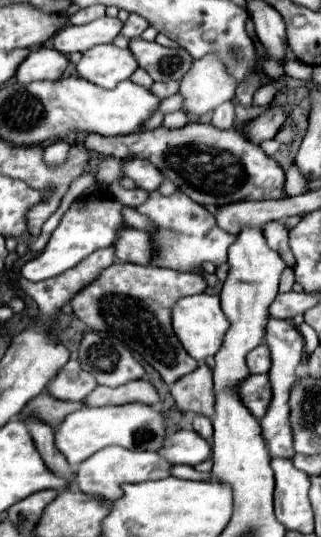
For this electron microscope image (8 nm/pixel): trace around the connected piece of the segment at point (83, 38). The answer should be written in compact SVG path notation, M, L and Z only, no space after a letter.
M108 16L98 18L98 20L94 20L90 24L84 24L84 26L72 26L72 24L68 24L66 28L62 28L54 36L54 46L62 54L86 52L92 46L112 42L120 34L122 26L124 24L118 18L108 18Z

